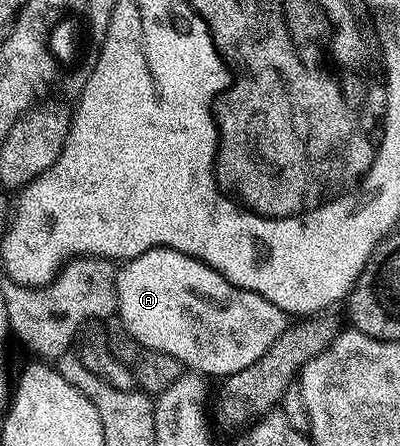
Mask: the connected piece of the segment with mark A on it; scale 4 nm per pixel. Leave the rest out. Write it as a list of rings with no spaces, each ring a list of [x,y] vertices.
[[[164,246],[126,259],[118,267],[116,311],[124,332],[137,344],[153,348],[153,352],[165,352],[165,356],[173,356],[173,360],[180,362],[188,371],[217,380],[227,379],[260,359],[289,325],[288,314],[277,308],[277,304],[269,304],[265,296],[237,288],[229,284],[221,272],[209,268],[201,260]]]

